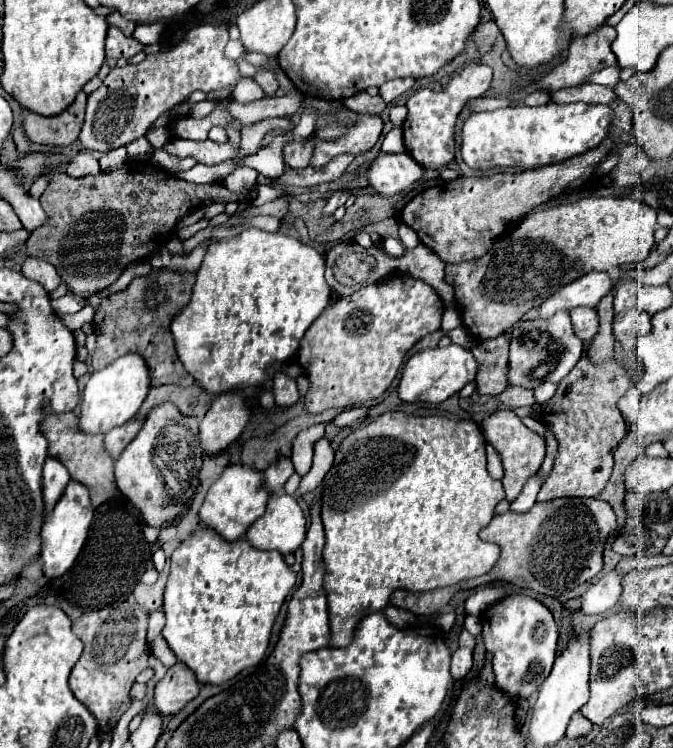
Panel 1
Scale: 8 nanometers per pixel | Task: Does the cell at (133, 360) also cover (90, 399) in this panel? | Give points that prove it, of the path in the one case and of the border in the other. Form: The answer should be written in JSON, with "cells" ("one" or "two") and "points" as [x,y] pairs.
{"cells":"one","points":[[118,379]]}

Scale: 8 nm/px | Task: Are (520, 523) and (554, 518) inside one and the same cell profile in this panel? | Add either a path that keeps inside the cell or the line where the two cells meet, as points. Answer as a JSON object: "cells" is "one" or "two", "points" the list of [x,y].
{"cells":"one","points":[[536,532]]}

